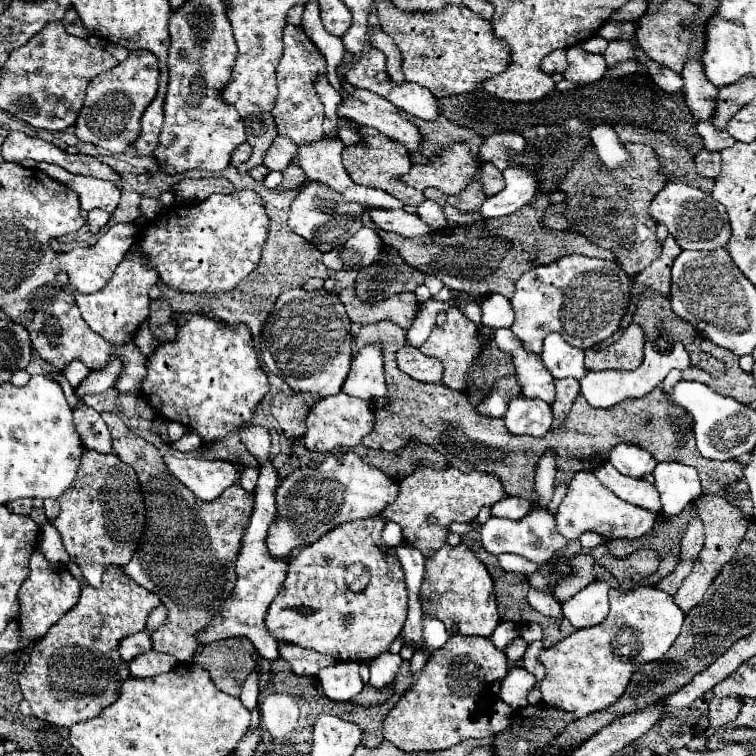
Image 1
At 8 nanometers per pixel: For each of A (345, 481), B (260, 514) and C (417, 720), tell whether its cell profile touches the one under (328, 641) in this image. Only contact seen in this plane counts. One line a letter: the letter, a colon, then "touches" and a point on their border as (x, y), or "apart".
A: touches (342, 525)
B: touches (271, 603)
C: apart

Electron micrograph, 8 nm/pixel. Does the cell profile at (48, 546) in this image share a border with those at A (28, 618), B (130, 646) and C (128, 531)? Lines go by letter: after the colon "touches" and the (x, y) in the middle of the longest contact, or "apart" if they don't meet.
A: touches (47, 558)
B: apart
C: touches (61, 540)

